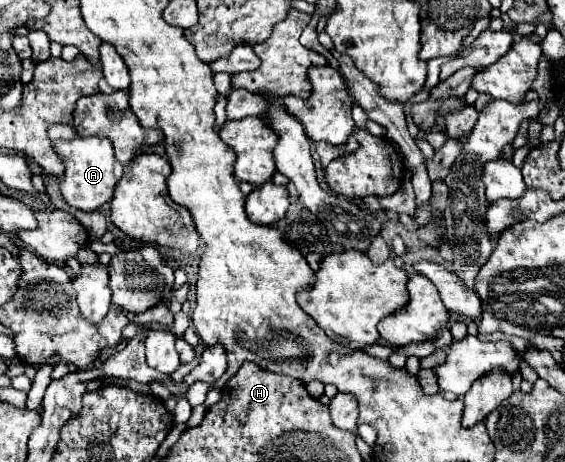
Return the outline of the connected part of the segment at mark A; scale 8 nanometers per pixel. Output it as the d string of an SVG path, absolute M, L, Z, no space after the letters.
M76 136L74 140L54 142L54 148L58 156L64 158L64 164L66 164L60 192L72 208L92 212L92 210L98 210L104 202L110 202L112 190L116 186L116 178L114 178L114 152L112 152L112 144L108 138Z

